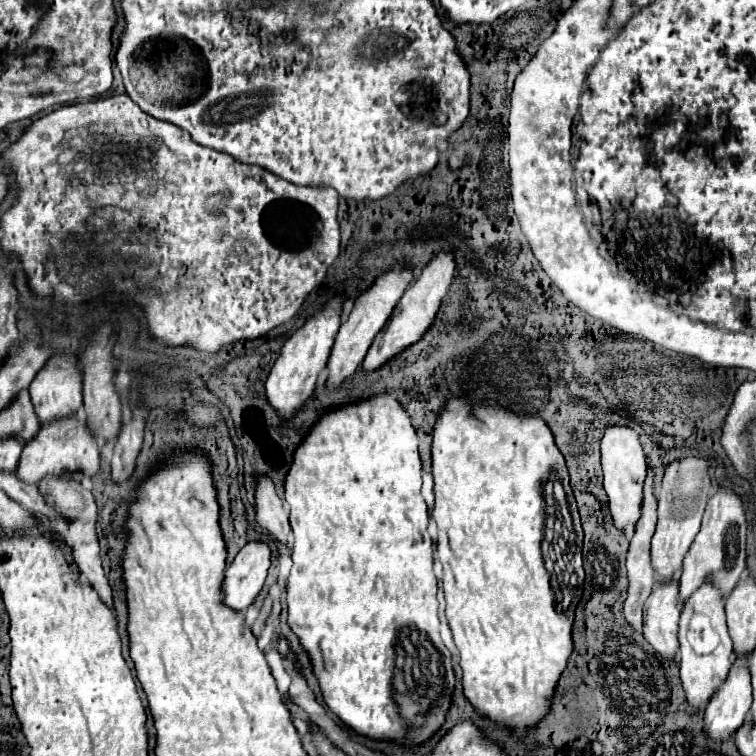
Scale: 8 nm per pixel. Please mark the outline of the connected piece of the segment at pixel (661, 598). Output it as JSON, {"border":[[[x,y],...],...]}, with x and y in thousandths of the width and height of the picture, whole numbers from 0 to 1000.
{"border":[[[897,765],[881,775],[868,778],[852,799],[852,844],[862,852],[865,862],[881,873],[894,873],[897,857],[899,857],[899,847],[897,847],[899,802],[897,802],[894,791],[897,791]]]}

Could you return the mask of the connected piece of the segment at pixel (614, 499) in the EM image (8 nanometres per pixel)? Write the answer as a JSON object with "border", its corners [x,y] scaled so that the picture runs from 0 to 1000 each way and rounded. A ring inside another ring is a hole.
{"border":[[[807,563],[796,579],[796,622],[799,622],[799,648],[804,653],[804,672],[817,701],[839,698],[847,688],[852,632],[854,632],[854,603],[849,598],[844,571],[833,566]]]}

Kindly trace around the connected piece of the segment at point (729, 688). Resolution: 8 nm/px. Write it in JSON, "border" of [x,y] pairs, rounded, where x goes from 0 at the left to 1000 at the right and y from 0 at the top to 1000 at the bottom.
{"border":[[[974,873],[958,907],[944,918],[931,942],[931,971],[942,979],[963,979],[984,958],[995,931],[995,907],[987,873]]]}

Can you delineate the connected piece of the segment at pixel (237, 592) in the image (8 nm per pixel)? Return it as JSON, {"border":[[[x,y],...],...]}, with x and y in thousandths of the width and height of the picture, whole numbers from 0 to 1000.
{"border":[[[328,717],[307,741],[294,767],[294,799],[323,810],[341,791],[357,749],[357,728],[349,717]]]}

